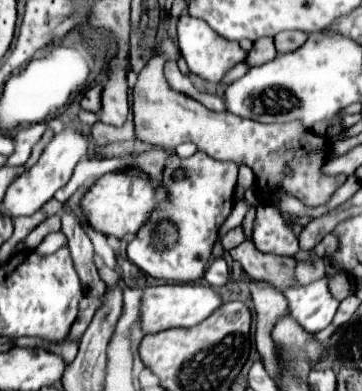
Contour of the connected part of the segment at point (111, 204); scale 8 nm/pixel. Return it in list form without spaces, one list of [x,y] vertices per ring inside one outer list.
[[[135,168],[123,170],[123,172],[111,172],[103,174],[81,198],[81,210],[85,214],[87,224],[105,234],[105,236],[115,236],[123,238],[125,234],[135,234],[143,222],[147,220],[149,212],[165,198],[165,190],[161,188],[159,182],[147,178]]]

